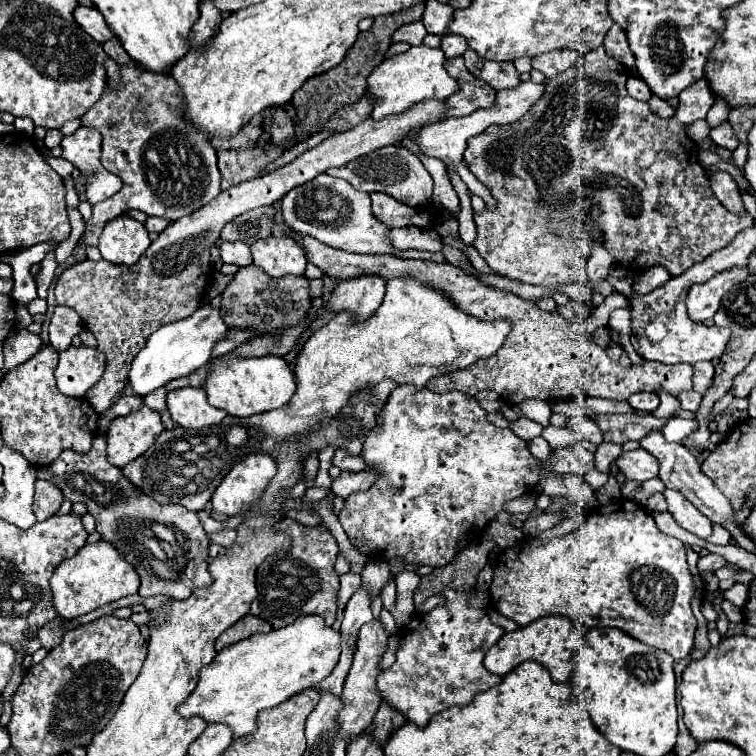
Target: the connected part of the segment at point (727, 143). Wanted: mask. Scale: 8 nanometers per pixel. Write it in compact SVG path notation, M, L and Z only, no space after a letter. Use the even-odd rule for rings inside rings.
M723 123L721 127L713 129L713 131L709 133L709 137L713 139L715 145L725 147L725 149L729 149L729 151L735 151L737 145L739 145L739 141L737 141L737 137L735 137L735 131L731 129L729 123Z

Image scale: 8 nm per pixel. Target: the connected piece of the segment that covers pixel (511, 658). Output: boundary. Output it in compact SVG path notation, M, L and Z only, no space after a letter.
M561 615L541 617L527 627L505 633L501 637L501 641L497 641L487 651L483 665L489 673L503 677L523 661L537 661L551 673L553 681L570 683L571 685L573 667L575 667L575 653L579 653L579 649L585 649L585 635L591 631L591 629L585 631L582 628L582 626L574 624L569 617L561 617Z

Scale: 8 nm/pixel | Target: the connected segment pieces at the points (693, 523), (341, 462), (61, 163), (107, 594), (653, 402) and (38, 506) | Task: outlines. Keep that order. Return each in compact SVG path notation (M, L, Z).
M665 489L663 495L667 501L667 511L677 521L677 525L695 533L701 539L707 539L711 535L711 531L713 531L711 521L707 521L707 517L703 517L703 513L699 513L685 497L681 497L679 491Z
M337 449L333 457L333 465L337 465L341 471L361 471L365 469L361 455L349 455L345 449Z
M47 155L47 159L45 159L62 178L69 177L73 171L75 171L75 167L67 161L67 159L63 159L63 157L51 157L51 155Z
M91 543L77 551L75 557L63 561L53 577L51 577L51 593L53 593L53 607L63 619L75 619L89 611L95 611L107 603L113 603L121 597L133 595L139 589L139 577L135 569L119 555L119 551L107 543Z
M635 393L629 397L629 403L635 410L652 413L658 408L660 399L657 397L657 393Z
M39 479L35 483L35 501L33 501L33 513L37 521L45 521L51 515L55 515L63 503L63 493L59 487L55 487L49 481Z

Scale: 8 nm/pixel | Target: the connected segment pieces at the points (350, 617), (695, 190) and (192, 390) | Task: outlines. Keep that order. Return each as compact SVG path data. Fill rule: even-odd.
M361 585L349 599L347 607L345 607L345 615L343 615L343 625L341 625L341 633L343 635L351 635L353 639L357 639L359 635L359 627L367 621L373 621L373 613L371 613L371 597L369 597L369 589L365 585Z
M599 47L581 55L571 69L547 79L543 97L539 97L519 121L511 125L491 125L491 129L467 141L465 161L497 201L495 209L473 213L477 237L472 245L499 275L551 289L567 283L585 283L587 257L591 255L593 225L587 221L587 209L591 209L591 205L599 205L601 211L595 227L603 231L603 245L607 245L615 265L627 271L661 265L671 277L677 277L713 251L723 249L741 229L747 229L749 217L729 213L713 195L709 179L697 163L697 143L689 143L689 135L683 129L695 119L703 119L715 103L707 81L699 79L678 95L681 97L677 115L671 119L659 119L649 111L647 103L633 99L625 89L625 81L625 67ZM571 219L579 223L579 237L559 237L549 229L549 221Z
M185 387L167 393L167 411L175 425L185 429L201 429L217 425L227 413L211 407L201 387Z

